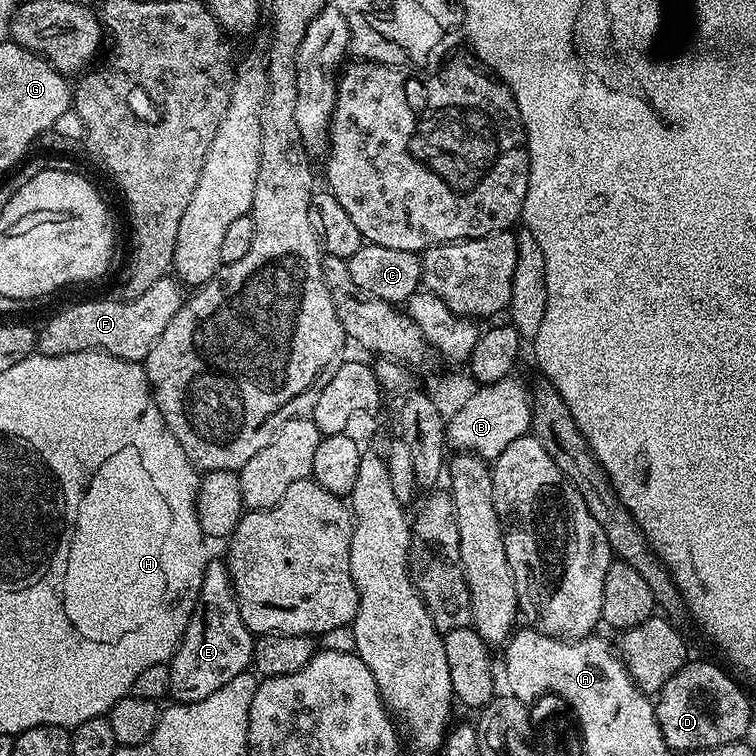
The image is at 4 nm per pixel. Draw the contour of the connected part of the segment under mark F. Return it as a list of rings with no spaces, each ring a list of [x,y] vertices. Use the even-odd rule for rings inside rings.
[[[171,275],[162,277],[146,294],[124,300],[84,300],[56,312],[44,325],[39,325],[36,346],[41,356],[61,356],[79,352],[105,352],[114,358],[143,362],[154,342],[162,338],[162,330],[170,326],[170,318],[178,314],[186,296]]]

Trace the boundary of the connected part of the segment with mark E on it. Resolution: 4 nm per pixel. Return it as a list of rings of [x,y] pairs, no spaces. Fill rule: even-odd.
[[[209,559],[196,610],[168,664],[171,699],[177,704],[193,704],[214,694],[218,686],[226,686],[230,678],[238,678],[238,674],[249,671],[253,643],[254,633],[248,629],[246,622],[242,622],[242,614],[238,610],[227,563],[223,559]]]

